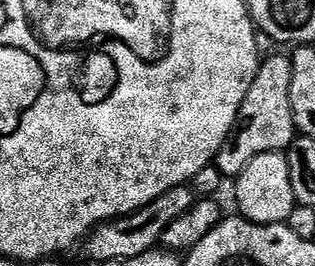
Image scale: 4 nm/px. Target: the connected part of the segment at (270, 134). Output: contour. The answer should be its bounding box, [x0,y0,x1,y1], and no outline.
[213,57,297,179]

